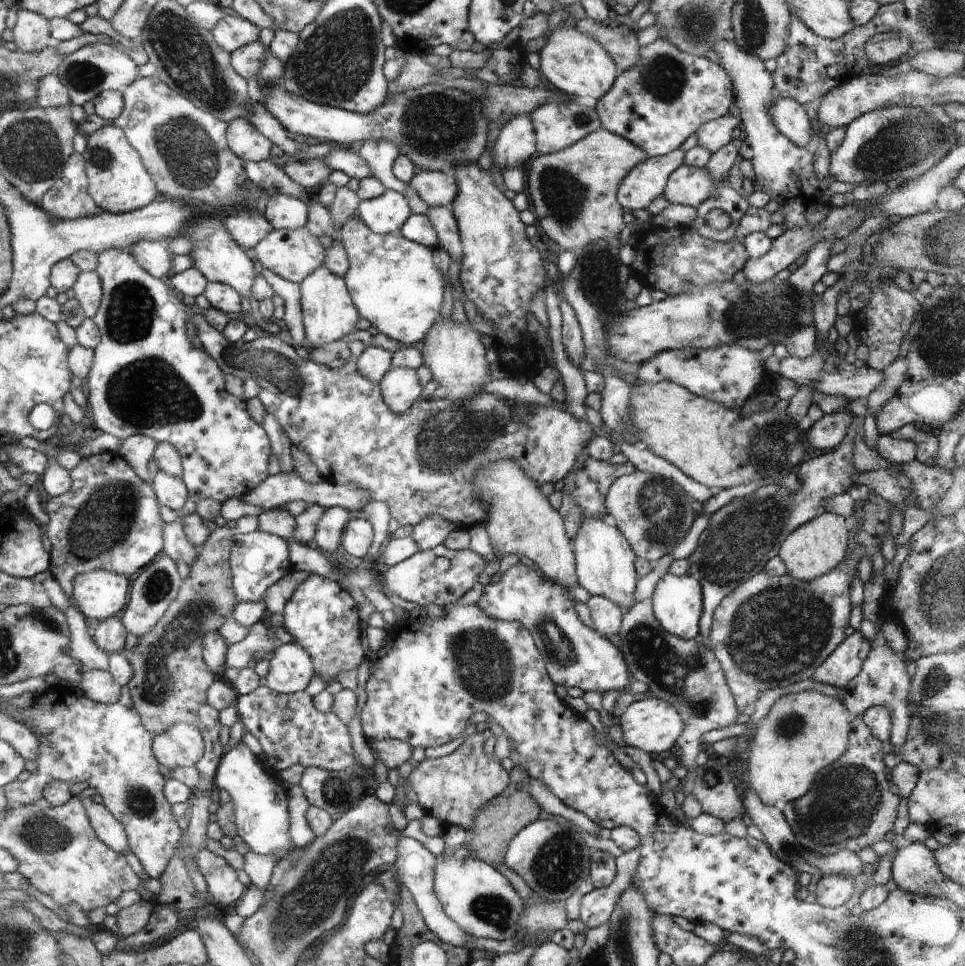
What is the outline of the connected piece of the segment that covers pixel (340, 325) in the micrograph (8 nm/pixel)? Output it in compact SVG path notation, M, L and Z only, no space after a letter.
M324 263L300 282L301 309L306 340L311 348L340 340L354 332L359 311L343 277L335 275Z

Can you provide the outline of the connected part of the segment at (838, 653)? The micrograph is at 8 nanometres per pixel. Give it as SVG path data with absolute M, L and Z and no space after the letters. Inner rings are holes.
M861 631L843 640L812 675L814 682L844 688L861 671L870 654L870 641Z

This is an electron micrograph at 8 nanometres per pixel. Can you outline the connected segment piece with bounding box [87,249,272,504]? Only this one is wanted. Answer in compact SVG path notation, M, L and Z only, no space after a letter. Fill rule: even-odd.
M112 249L110 251L101 252L97 256L97 267L95 271L100 275L102 281L103 295L99 304L97 313L92 320L99 326L100 342L93 349L93 363L88 373L88 399L87 404L90 415L93 418L94 427L99 427L102 432L107 432L116 436L120 440L130 435L144 435L152 437L158 444L170 443L179 452L182 457L183 471L181 479L186 485L189 501L198 504L201 500L212 499L223 504L226 499L233 496L246 496L250 491L254 491L263 480L269 477L268 456L271 456L271 444L268 442L268 436L264 432L264 428L260 423L256 424L252 420L252 416L248 416L246 412L246 404L238 398L234 398L232 394L226 392L224 388L223 369L216 364L216 361L206 354L205 350L200 347L192 348L192 344L188 342L186 336L186 308L185 303L176 298L174 294L162 279L153 277L151 273L144 269L138 261L126 250Z

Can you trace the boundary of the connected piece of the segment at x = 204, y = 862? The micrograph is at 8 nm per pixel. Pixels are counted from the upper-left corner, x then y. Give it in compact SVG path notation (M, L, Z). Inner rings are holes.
M205 848L197 852L195 863L204 877L207 891L217 900L216 906L223 912L232 912L244 892L243 881L224 857Z

